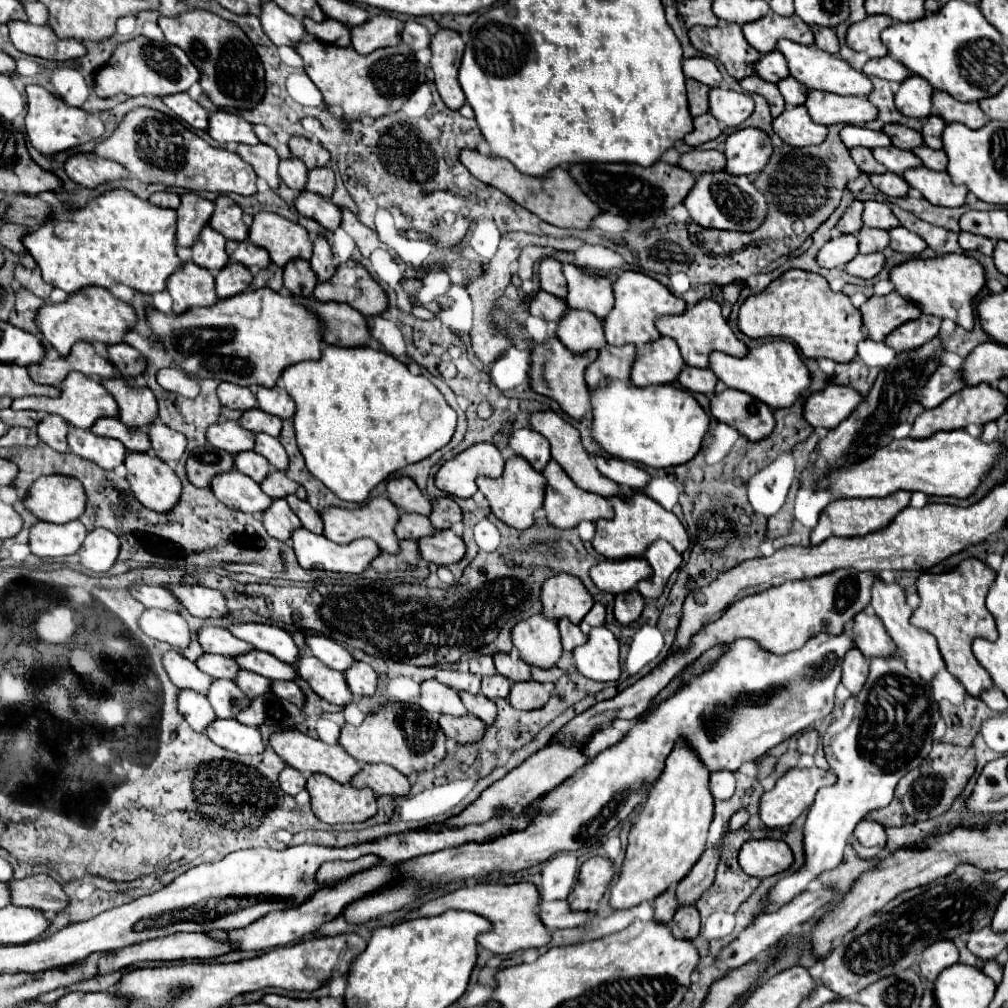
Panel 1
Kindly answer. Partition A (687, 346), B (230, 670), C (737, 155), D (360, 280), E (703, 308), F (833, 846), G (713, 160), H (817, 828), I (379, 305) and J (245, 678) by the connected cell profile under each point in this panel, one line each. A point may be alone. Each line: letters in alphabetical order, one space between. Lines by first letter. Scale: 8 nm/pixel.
A E
B
C
D I
F H
G
J

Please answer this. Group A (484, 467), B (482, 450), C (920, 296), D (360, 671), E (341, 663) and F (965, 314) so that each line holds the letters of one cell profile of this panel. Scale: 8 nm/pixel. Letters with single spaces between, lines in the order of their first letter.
A B
C F
D
E

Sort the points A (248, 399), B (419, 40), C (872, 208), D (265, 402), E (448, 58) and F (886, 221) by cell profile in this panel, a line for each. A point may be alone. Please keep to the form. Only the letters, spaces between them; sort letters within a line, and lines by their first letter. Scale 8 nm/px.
A
B
C F
D
E

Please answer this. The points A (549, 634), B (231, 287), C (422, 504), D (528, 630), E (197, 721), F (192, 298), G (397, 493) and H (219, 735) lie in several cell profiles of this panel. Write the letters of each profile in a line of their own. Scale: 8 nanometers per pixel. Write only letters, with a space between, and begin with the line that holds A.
A D
B
C G
E
F
H

